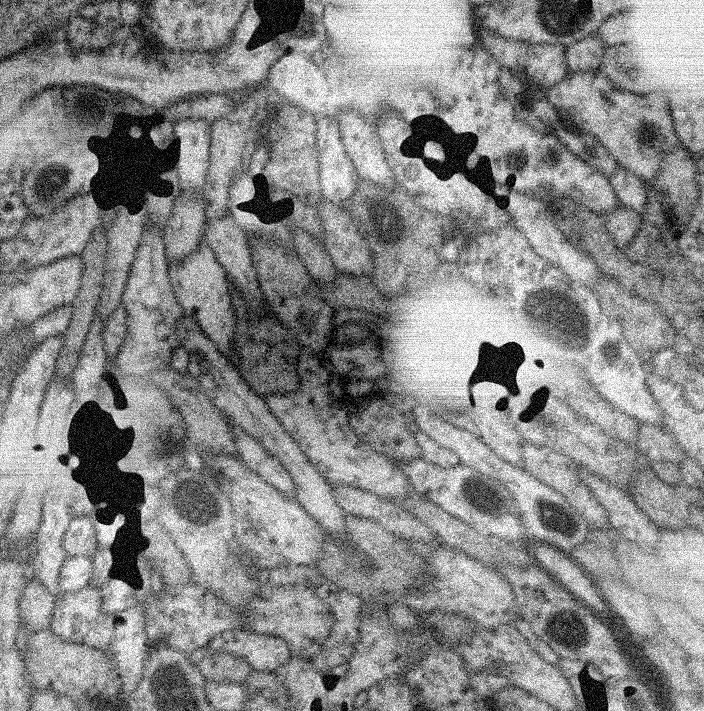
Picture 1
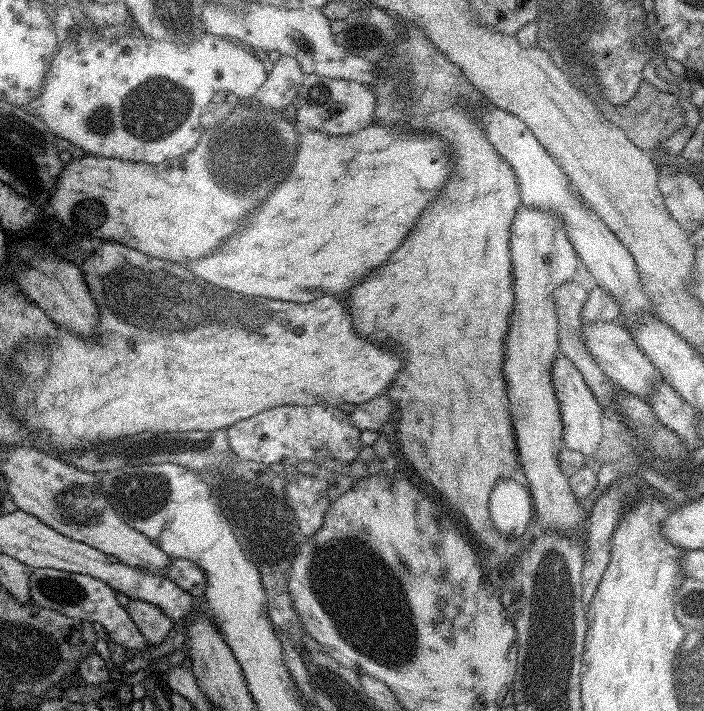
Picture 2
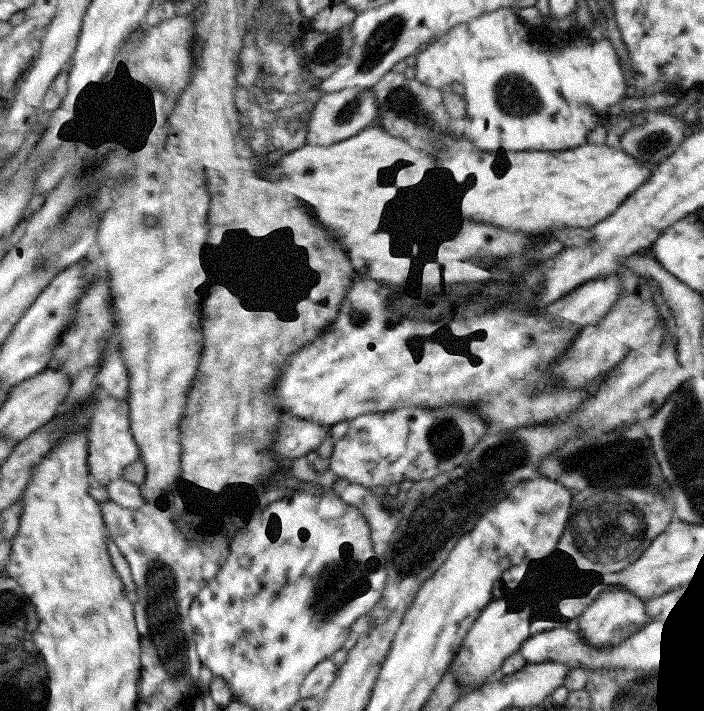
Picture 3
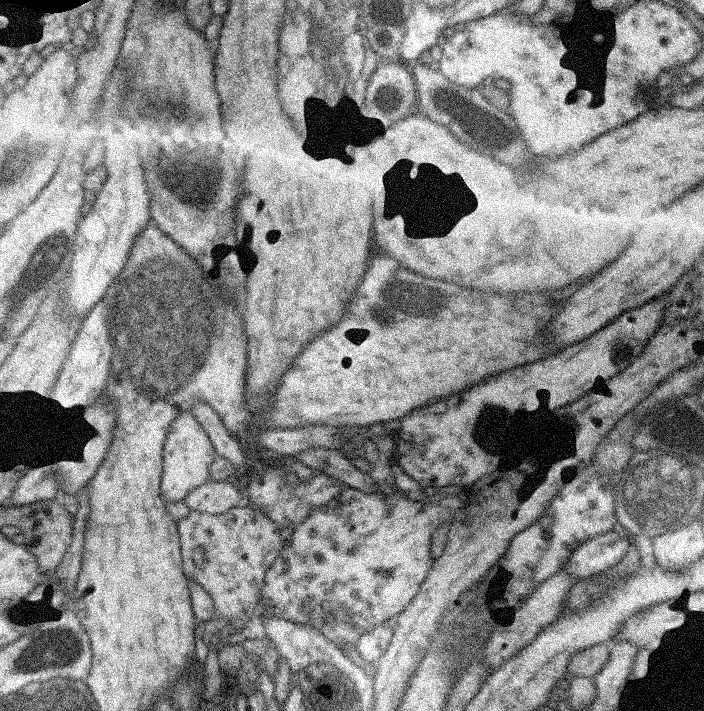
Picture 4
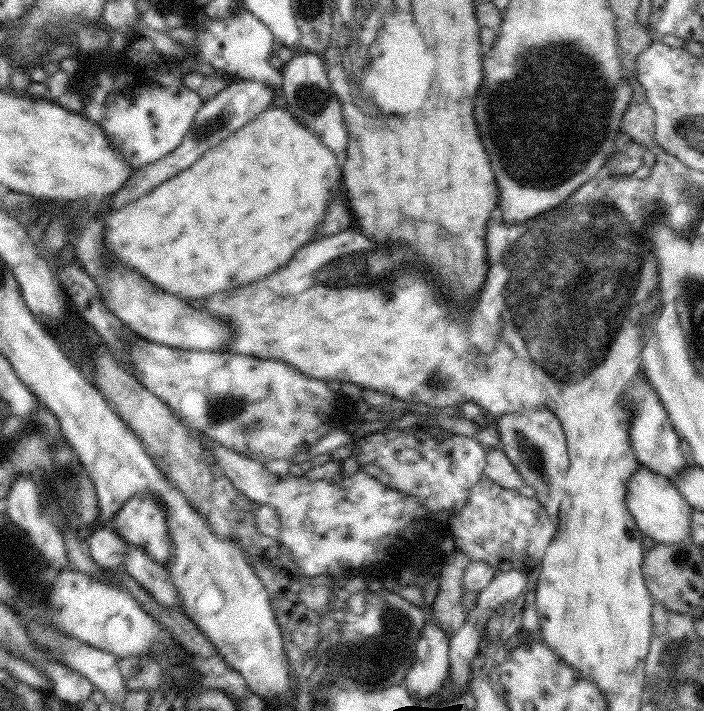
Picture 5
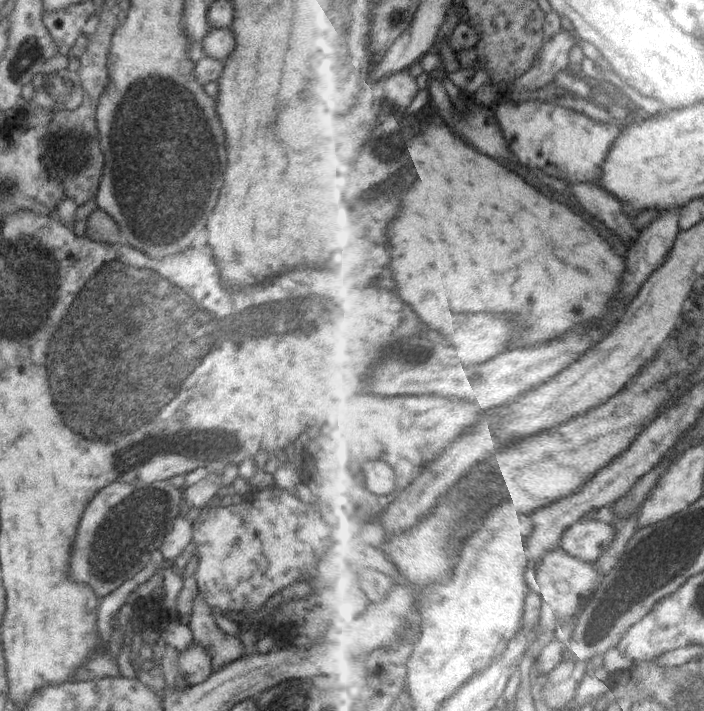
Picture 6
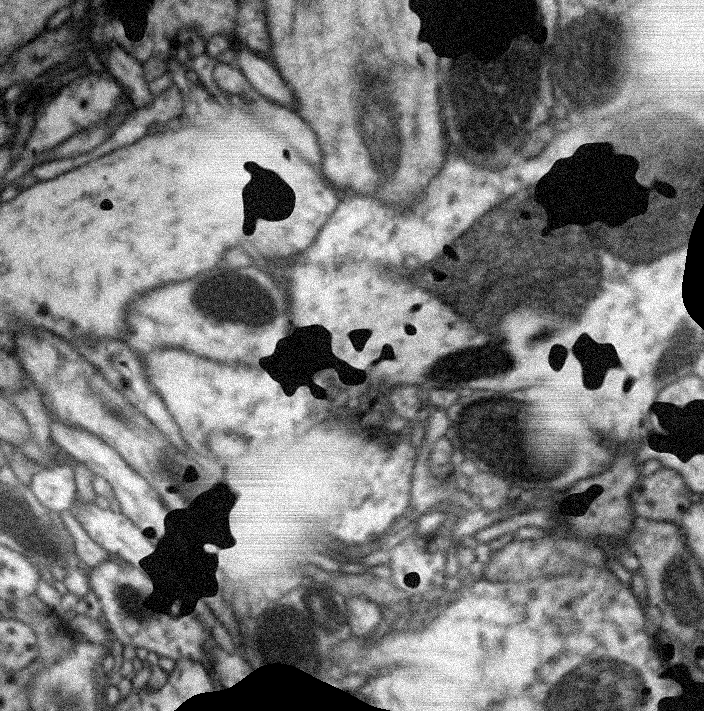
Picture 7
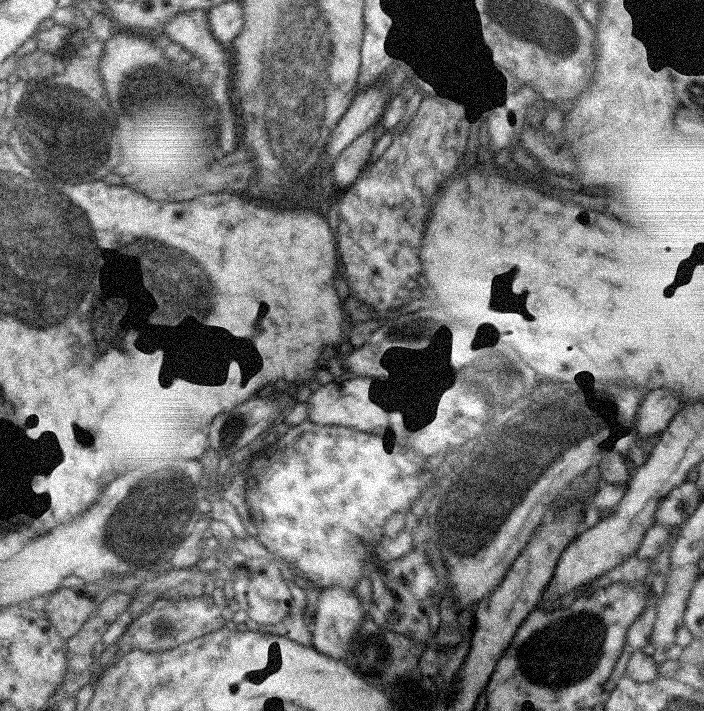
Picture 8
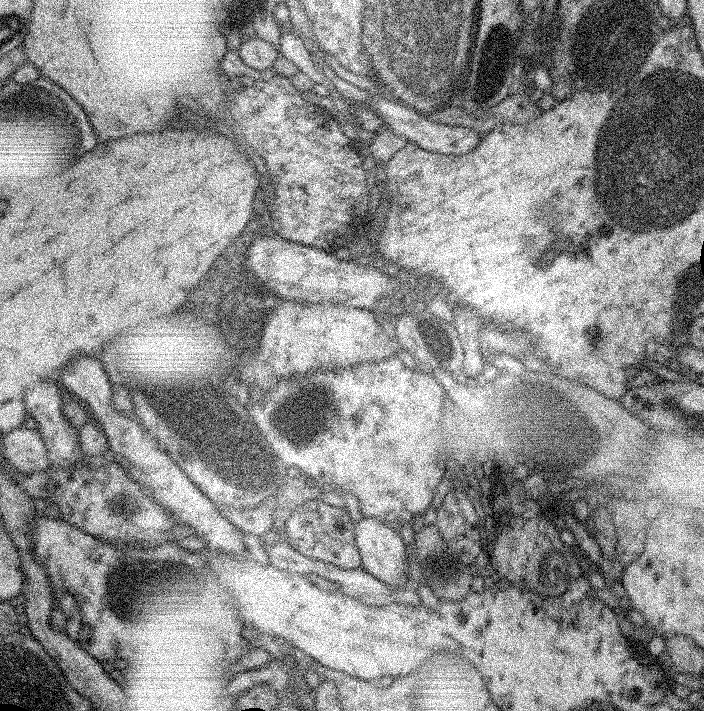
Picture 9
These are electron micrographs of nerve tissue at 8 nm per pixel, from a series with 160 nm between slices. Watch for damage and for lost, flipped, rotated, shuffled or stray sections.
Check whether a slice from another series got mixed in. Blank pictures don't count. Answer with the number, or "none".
1

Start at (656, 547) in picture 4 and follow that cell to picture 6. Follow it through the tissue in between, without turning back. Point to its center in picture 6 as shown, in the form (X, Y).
(684, 483)

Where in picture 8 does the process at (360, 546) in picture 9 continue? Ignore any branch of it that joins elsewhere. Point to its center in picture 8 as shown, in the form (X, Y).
(340, 611)

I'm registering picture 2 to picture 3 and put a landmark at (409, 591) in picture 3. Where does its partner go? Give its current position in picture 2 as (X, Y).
(272, 585)

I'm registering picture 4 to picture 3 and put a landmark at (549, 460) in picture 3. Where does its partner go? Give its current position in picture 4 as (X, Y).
(597, 434)

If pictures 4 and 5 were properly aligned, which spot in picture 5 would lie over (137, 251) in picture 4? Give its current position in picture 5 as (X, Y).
(605, 218)

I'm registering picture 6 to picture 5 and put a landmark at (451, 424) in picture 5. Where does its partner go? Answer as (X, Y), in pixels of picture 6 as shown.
(231, 488)

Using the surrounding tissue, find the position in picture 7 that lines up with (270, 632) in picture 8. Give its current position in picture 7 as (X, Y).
(421, 599)

